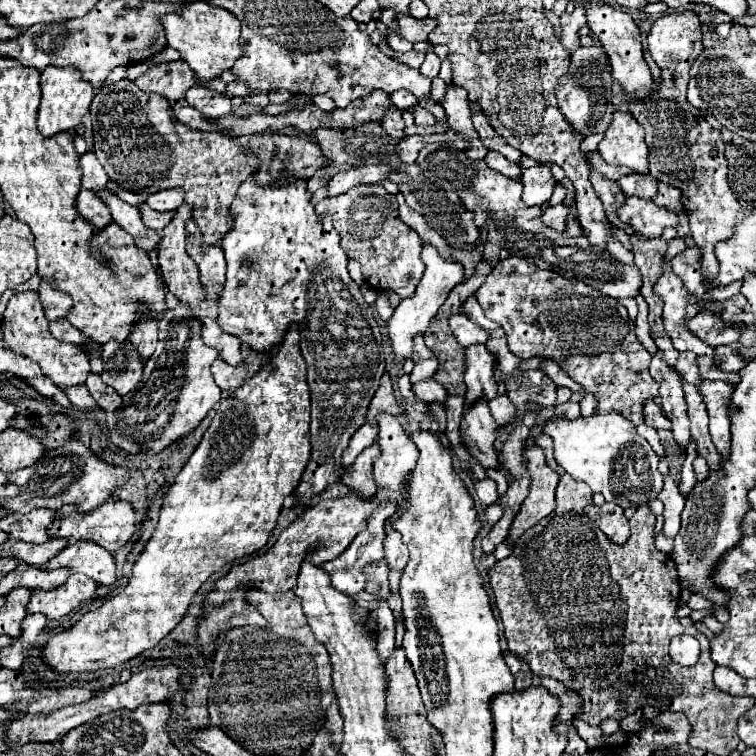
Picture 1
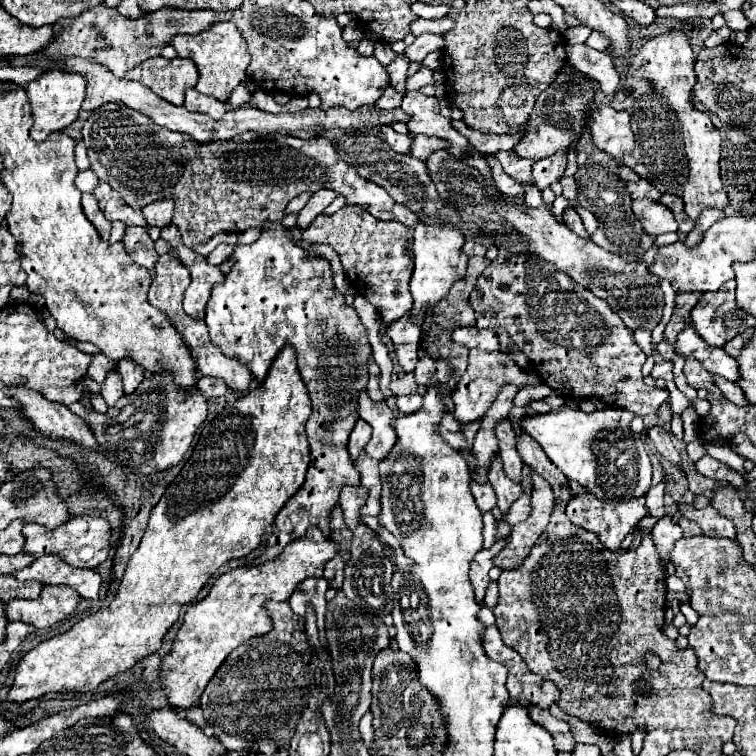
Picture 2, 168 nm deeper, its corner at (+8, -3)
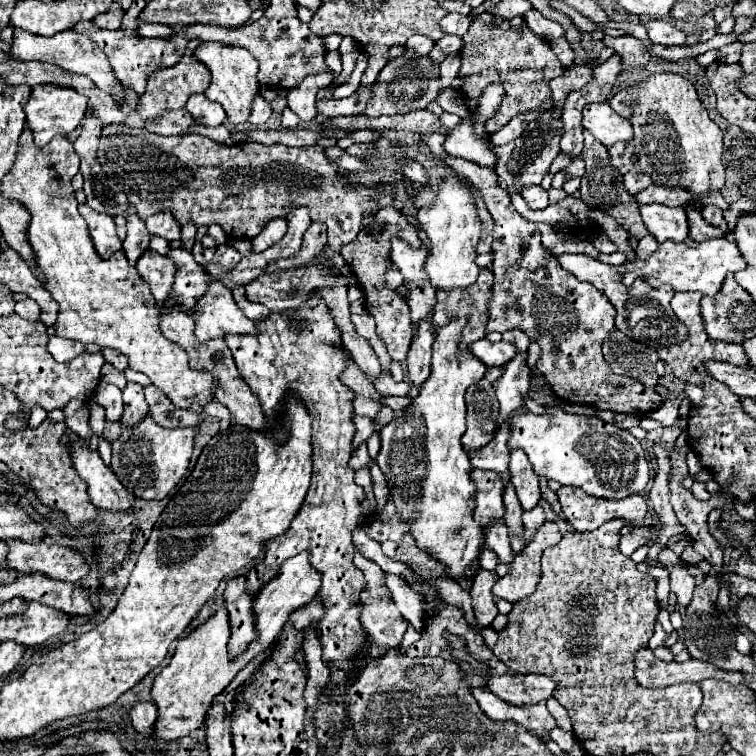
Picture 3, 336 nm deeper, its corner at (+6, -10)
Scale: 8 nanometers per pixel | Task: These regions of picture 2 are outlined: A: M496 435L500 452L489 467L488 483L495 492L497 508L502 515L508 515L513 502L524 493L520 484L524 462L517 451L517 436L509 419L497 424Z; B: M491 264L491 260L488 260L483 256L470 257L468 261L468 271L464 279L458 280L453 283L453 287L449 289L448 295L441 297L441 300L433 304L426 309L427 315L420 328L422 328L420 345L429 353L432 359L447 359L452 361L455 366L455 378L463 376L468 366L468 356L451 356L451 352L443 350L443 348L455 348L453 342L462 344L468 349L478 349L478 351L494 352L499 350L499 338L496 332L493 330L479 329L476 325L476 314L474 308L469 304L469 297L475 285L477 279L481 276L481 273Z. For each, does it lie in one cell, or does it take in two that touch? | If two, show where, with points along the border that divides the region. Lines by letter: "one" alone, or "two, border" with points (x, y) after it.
A: two, border (498, 454), (504, 473), (514, 482), (519, 483)
B: two, border (476, 325), (457, 327), (451, 335), (453, 341)

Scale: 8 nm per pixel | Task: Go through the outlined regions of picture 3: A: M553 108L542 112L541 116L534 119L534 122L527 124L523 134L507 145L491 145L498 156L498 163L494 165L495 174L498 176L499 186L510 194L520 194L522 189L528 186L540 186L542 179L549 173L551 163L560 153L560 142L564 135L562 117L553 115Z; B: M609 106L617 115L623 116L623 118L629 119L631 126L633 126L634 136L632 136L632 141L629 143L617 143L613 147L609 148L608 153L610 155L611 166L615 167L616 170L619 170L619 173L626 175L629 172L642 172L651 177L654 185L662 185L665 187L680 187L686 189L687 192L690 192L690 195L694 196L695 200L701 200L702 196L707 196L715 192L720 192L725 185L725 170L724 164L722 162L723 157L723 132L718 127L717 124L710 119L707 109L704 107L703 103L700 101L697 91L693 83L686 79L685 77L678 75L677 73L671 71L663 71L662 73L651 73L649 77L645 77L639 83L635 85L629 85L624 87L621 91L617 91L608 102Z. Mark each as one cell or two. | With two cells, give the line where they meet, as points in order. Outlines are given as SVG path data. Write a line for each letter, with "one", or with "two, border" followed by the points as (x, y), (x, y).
A: one
B: one

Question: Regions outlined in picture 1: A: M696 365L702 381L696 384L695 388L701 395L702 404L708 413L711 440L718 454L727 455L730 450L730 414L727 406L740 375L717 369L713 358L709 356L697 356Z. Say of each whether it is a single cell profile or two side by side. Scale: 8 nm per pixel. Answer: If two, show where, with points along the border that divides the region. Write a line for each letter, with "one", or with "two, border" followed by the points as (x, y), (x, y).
A: two, border (702, 380), (725, 380), (729, 381), (733, 386)

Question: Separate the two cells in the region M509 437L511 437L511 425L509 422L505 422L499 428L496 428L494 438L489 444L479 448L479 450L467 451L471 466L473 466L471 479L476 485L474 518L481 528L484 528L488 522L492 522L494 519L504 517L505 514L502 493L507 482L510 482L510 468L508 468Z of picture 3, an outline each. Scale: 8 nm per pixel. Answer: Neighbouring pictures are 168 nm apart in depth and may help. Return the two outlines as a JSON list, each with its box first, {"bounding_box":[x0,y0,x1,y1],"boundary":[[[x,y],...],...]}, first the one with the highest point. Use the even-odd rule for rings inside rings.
[{"bounding_box":[467,422,511,484],"boundary":[[[505,422],[496,428],[494,438],[489,444],[479,450],[467,451],[471,466],[476,469],[498,472],[504,484],[510,482],[509,437],[511,437],[511,425],[509,422]]]},{"bounding_box":[471,468,505,528],"boundary":[[[472,468],[471,479],[476,485],[475,522],[484,528],[488,522],[504,517],[505,507],[502,500],[503,479],[498,472]]]}]

